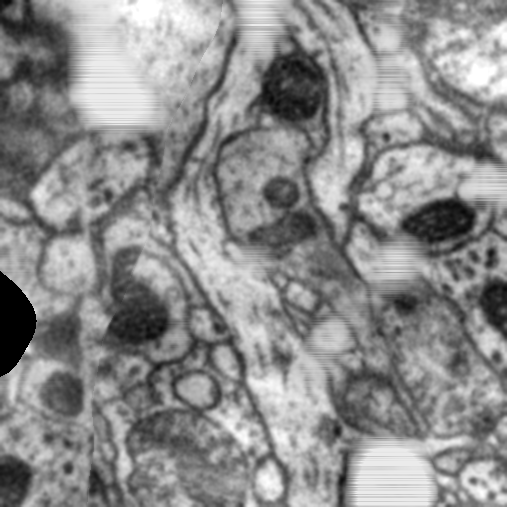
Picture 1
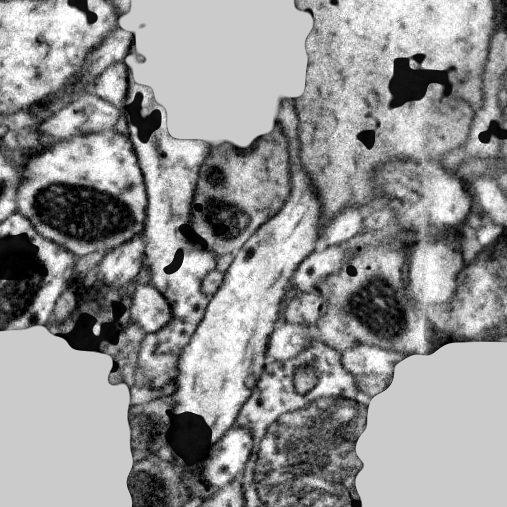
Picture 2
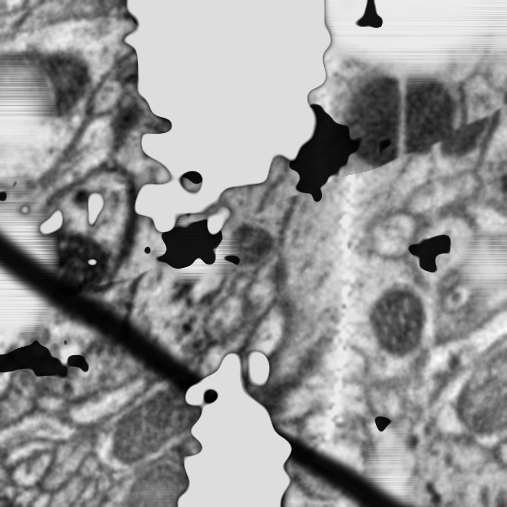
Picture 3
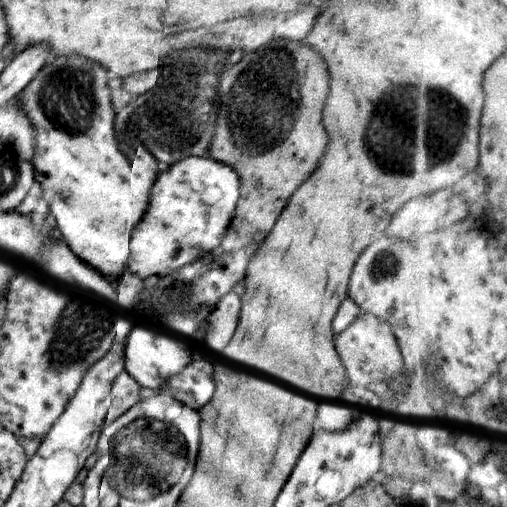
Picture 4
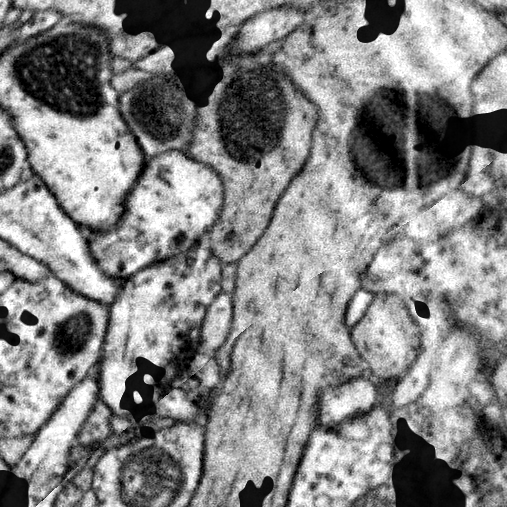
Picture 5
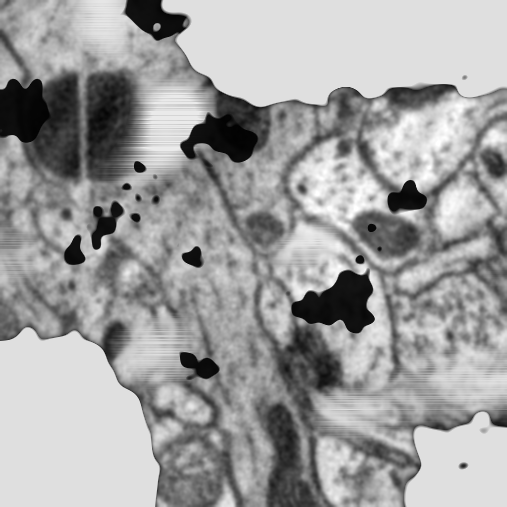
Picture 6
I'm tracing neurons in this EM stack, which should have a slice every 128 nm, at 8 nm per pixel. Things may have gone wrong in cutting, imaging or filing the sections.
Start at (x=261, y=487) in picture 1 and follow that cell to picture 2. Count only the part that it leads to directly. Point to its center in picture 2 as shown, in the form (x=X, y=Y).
(x=228, y=458)

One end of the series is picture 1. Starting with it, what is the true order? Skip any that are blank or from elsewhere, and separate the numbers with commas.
1, 2, 3, 6, 5, 4

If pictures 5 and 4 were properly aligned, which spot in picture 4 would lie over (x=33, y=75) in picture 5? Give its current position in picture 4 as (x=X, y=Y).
(x=39, y=93)

